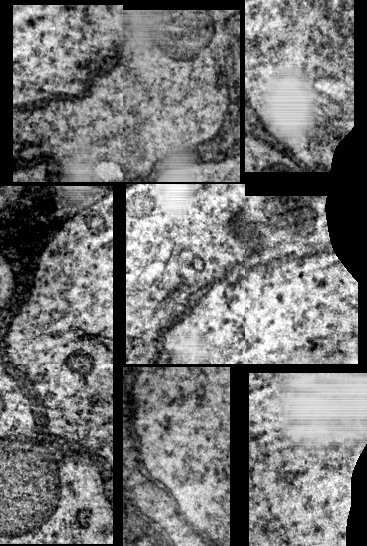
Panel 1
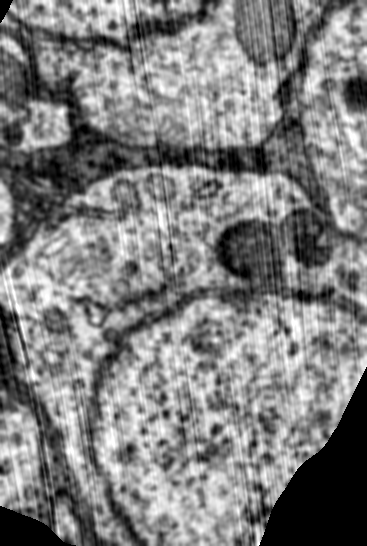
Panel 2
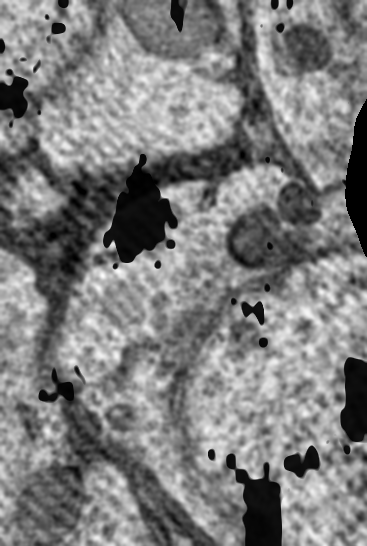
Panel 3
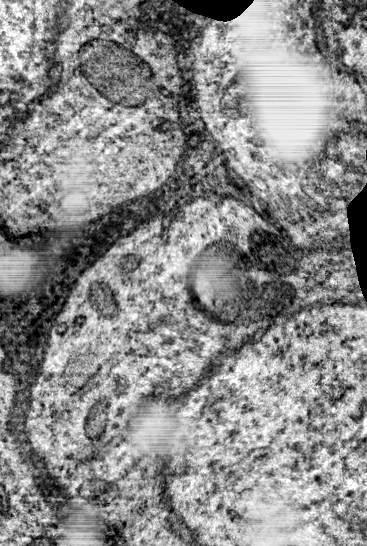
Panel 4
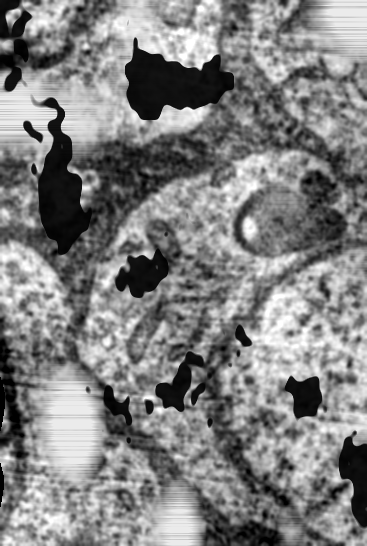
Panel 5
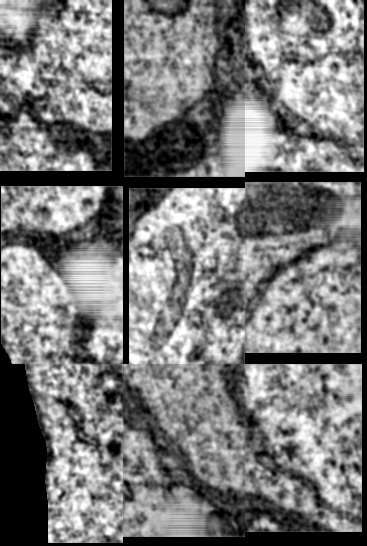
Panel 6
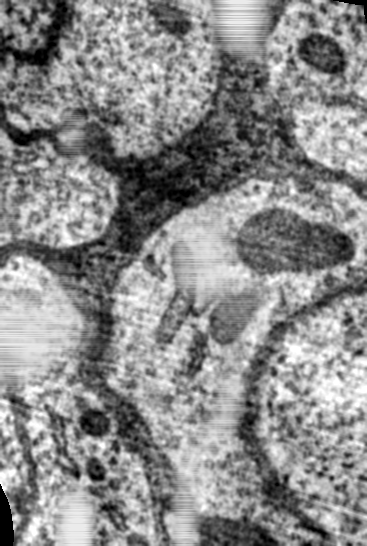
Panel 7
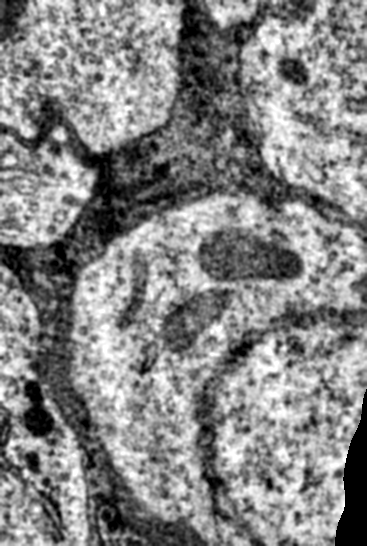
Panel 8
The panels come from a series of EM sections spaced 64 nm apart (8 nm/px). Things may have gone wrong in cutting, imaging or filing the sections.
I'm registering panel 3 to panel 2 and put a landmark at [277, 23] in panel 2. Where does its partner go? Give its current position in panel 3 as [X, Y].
[195, 17]

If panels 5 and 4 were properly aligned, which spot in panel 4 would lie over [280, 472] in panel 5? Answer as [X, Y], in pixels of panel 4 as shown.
[239, 529]

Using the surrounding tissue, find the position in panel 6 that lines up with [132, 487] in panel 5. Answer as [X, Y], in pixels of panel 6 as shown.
[134, 482]

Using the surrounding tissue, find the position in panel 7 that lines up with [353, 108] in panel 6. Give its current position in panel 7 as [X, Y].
[365, 153]

